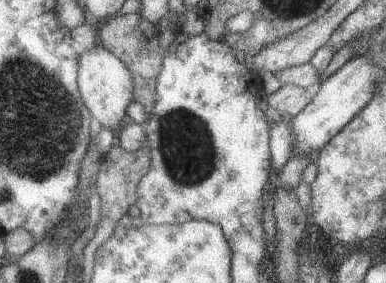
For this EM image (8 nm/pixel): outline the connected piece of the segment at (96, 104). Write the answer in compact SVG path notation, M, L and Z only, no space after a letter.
M104 45L82 52L79 89L85 98L86 106L89 106L94 116L95 123L118 133L129 121L126 112L128 106L135 101L135 78L129 66Z

